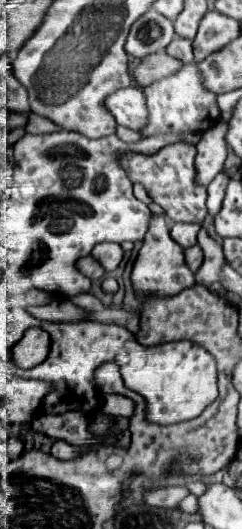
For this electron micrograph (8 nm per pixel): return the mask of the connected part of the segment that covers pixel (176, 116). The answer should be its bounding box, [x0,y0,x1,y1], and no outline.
[140,64,220,136]

